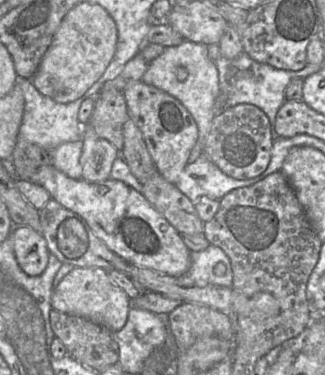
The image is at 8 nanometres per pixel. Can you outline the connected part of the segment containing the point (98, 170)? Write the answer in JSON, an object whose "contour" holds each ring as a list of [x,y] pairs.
{"contour":[[[91,122],[83,124],[83,144],[80,163],[83,179],[89,182],[103,182],[110,178],[114,161],[120,157],[120,150],[94,131]]]}

